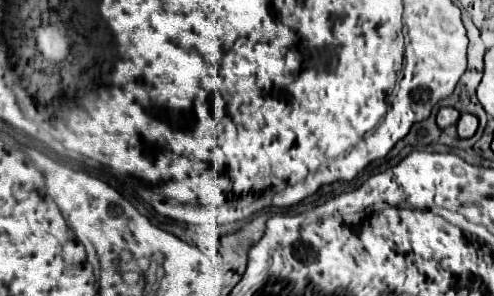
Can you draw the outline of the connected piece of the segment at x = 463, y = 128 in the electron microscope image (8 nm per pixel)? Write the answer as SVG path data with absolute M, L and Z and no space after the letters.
M461 115L457 121L457 135L459 139L469 139L477 131L477 117L475 115Z

